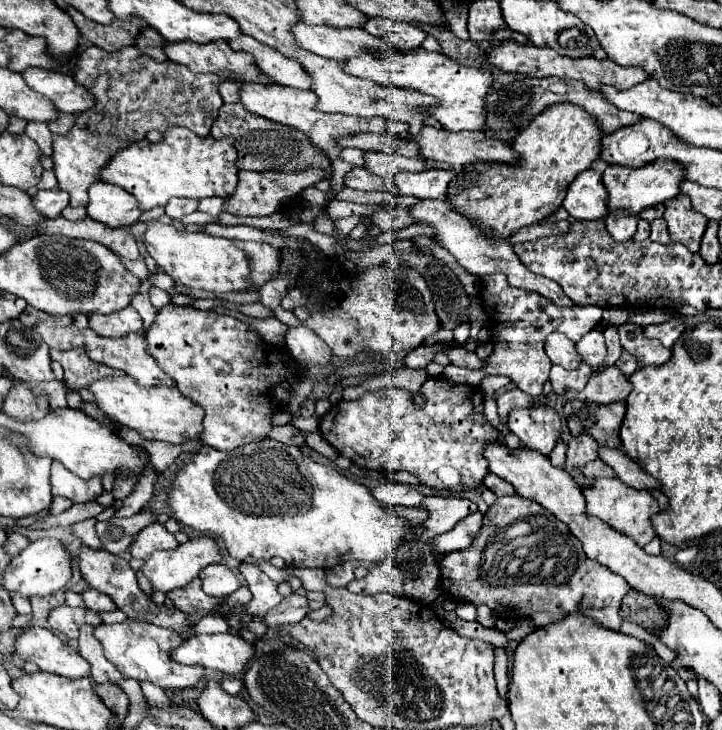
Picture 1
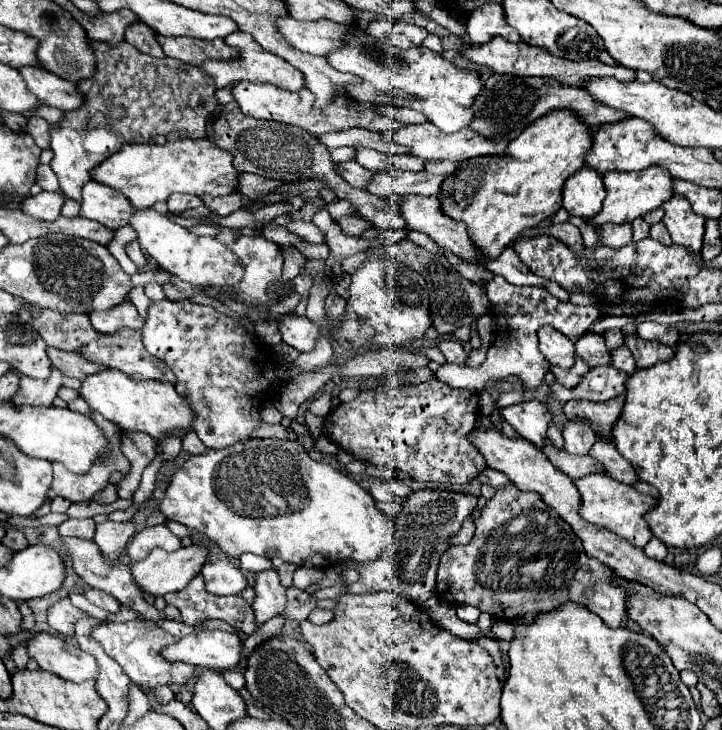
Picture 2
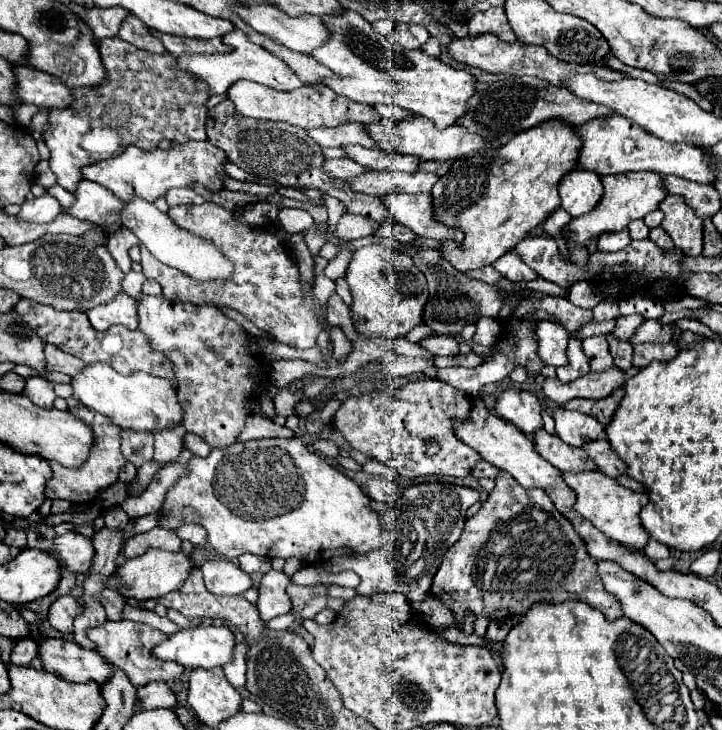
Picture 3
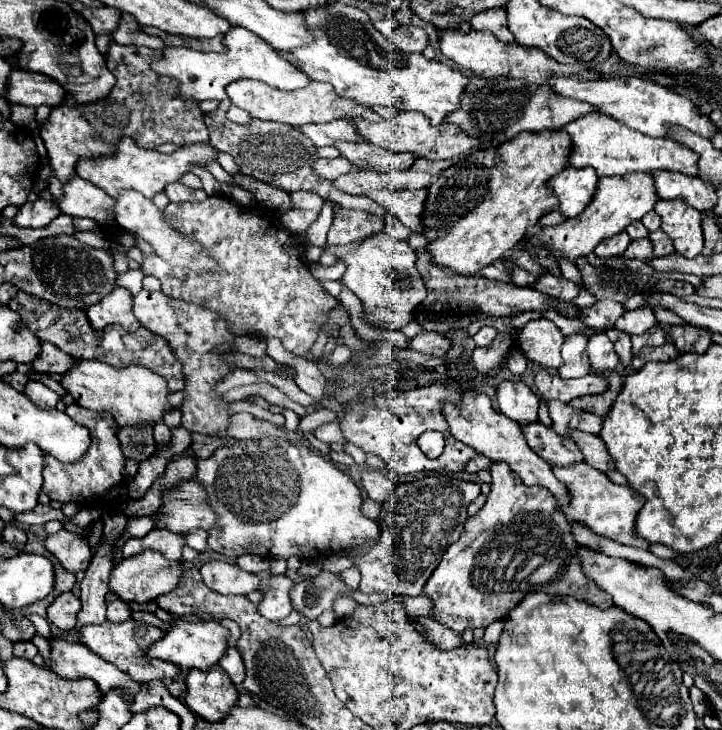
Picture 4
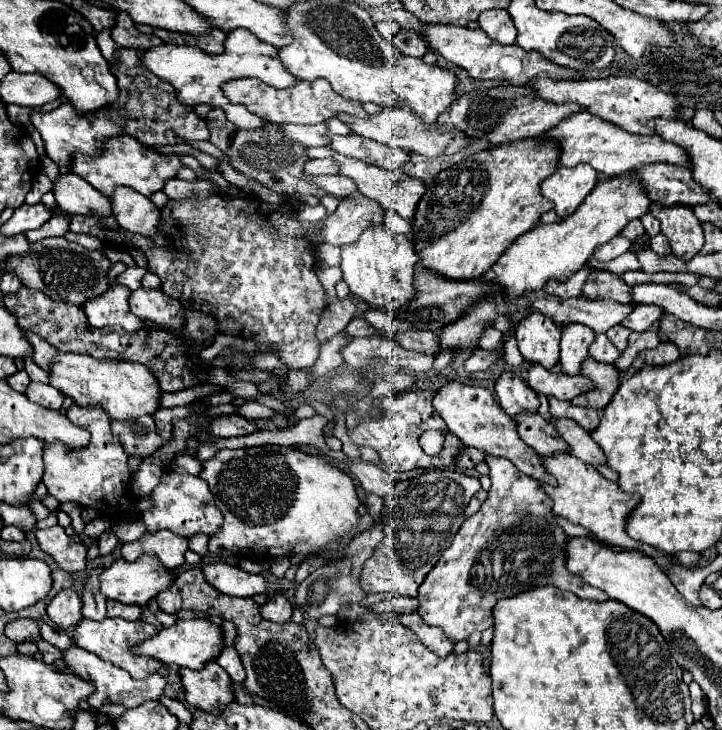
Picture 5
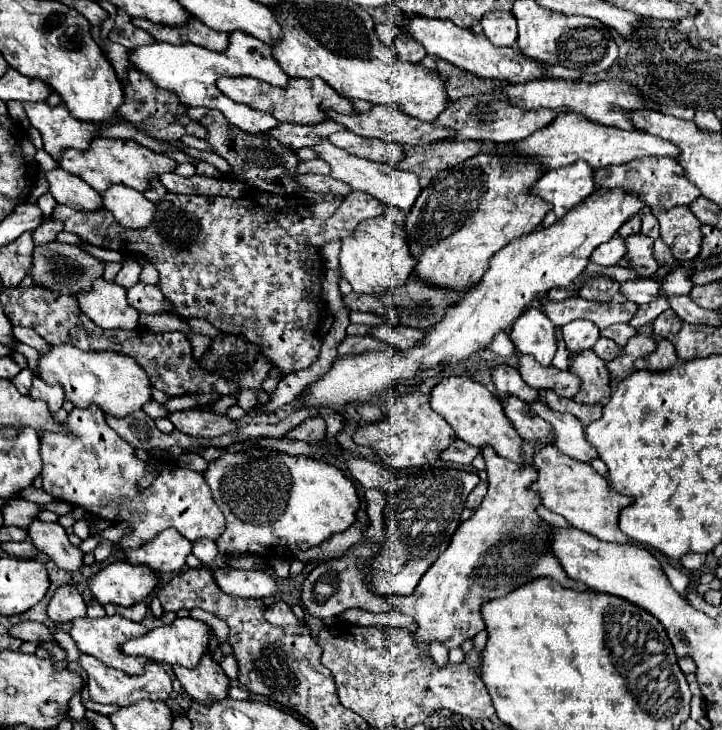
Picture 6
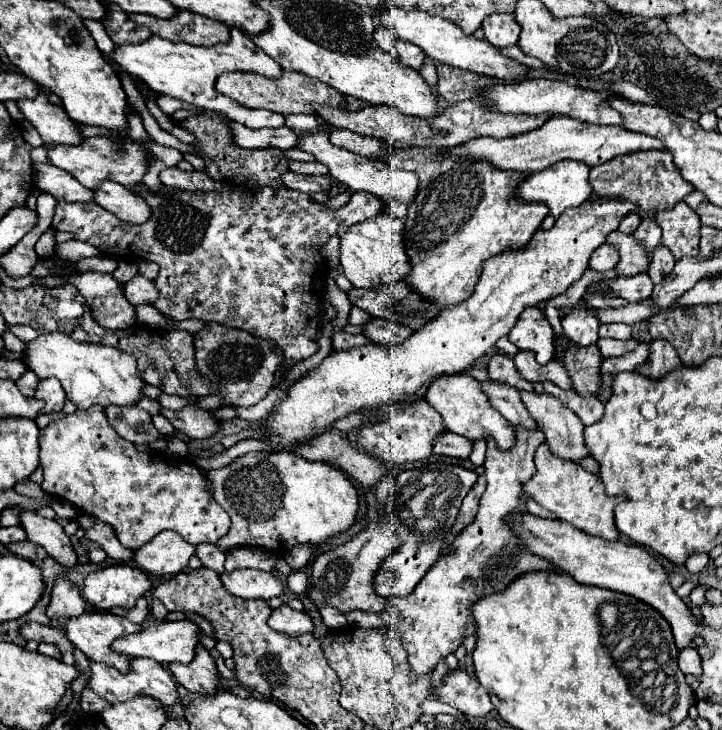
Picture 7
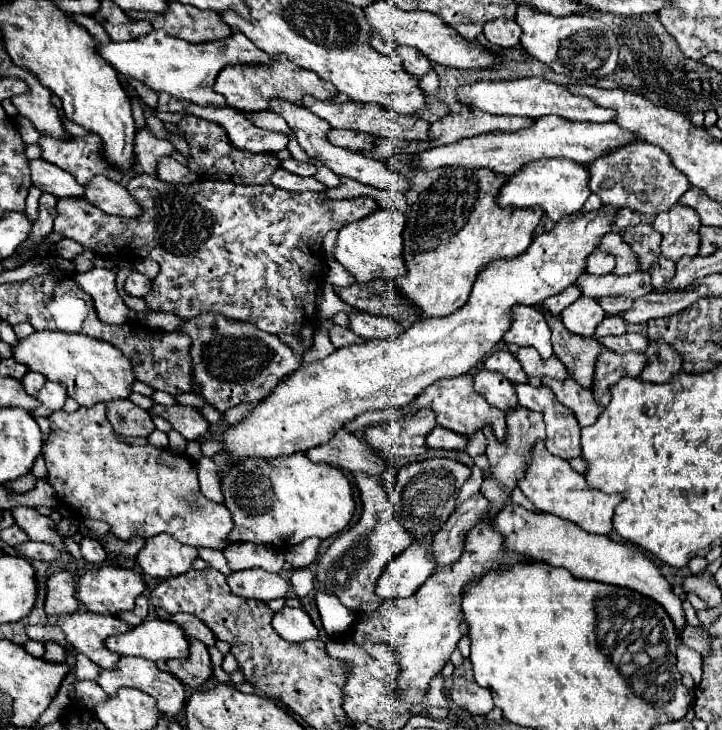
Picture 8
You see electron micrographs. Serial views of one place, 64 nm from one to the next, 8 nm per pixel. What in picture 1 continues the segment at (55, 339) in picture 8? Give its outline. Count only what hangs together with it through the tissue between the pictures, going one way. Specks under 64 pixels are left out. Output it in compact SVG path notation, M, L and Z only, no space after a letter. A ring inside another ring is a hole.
M104 376L88 386L98 410L102 410L114 424L136 430L146 440L164 440L170 444L182 444L190 438L198 438L202 432L204 412L182 396L174 386L150 386L144 388L132 376Z

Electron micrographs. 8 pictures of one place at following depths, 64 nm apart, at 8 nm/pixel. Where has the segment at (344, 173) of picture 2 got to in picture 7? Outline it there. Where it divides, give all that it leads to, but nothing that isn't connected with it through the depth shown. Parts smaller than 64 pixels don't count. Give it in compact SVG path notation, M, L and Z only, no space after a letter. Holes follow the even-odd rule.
M290 160L290 172L296 172L296 174L328 174L328 168L320 162L294 162L294 160Z

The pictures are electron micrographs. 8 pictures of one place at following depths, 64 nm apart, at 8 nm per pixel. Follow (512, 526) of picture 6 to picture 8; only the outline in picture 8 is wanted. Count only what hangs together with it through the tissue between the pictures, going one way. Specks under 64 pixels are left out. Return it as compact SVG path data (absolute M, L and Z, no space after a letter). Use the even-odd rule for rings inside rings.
M514 406L506 412L506 438L504 440L498 440L492 432L492 426L484 426L482 432L488 440L488 446L486 446L486 454L488 454L488 460L490 460L490 476L486 476L486 480L482 482L482 494L492 502L492 510L488 516L496 514L504 502L508 502L510 498L510 492L512 488L516 486L516 482L522 478L524 474L524 468L528 464L528 450L532 448L532 444L536 440L544 440L544 422L542 422L542 412L534 412L534 410L528 410L524 406ZM488 520L480 522L466 536L464 554L452 568L436 572L428 578L418 592L404 600L384 600L378 610L364 614L354 626L354 642L356 644L378 644L386 642L398 652L400 658L400 674L398 674L398 698L410 706L420 706L426 700L432 678L444 668L450 660L450 654L456 650L456 644L462 636L466 636L466 624L460 612L460 594L466 582L484 576L488 570L526 560L520 554L508 554L502 548L502 536L488 524Z

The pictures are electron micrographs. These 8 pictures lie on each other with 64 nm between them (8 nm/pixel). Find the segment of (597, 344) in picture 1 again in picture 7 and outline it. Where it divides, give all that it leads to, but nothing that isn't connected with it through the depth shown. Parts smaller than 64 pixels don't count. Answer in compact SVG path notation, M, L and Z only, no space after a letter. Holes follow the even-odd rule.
M600 338L596 342L600 346L600 352L604 358L608 356L622 356L624 352L630 352L634 350L640 342L636 338L630 338L630 340L614 340L614 338Z

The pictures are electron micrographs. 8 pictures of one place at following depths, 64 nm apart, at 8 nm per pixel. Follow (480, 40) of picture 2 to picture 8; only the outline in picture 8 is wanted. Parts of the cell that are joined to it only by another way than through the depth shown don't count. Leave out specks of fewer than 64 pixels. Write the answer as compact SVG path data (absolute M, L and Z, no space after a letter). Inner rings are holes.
M490 20L484 24L484 36L490 44L500 48L514 48L520 44L522 28L516 24L516 20Z

